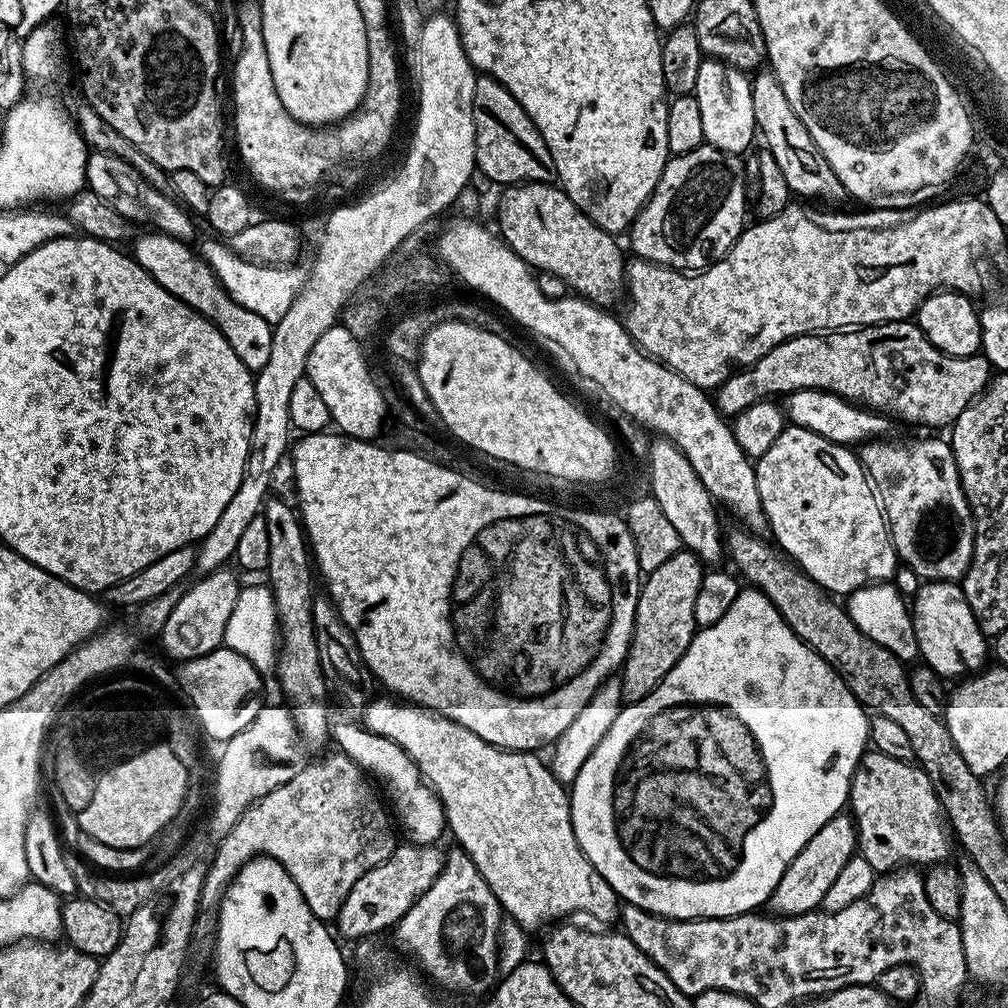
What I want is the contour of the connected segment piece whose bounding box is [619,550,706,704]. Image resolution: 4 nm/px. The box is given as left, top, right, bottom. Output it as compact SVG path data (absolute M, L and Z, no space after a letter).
M681 550L643 577L632 641L624 659L624 667L619 673L620 689L627 703L633 704L646 698L646 694L654 691L662 682L662 678L670 674L678 658L686 654L698 631L696 603L705 571L705 565L693 552Z

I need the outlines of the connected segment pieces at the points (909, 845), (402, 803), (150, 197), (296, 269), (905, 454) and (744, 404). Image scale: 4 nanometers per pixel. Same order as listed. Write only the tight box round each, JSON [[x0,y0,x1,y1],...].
[[848,750,954,874],[328,707,447,845],[84,151,197,242],[198,238,305,322],[858,438,976,581],[714,319,994,428]]

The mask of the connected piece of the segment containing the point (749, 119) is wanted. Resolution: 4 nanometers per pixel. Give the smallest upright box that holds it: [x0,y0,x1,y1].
[694,58,758,153]

